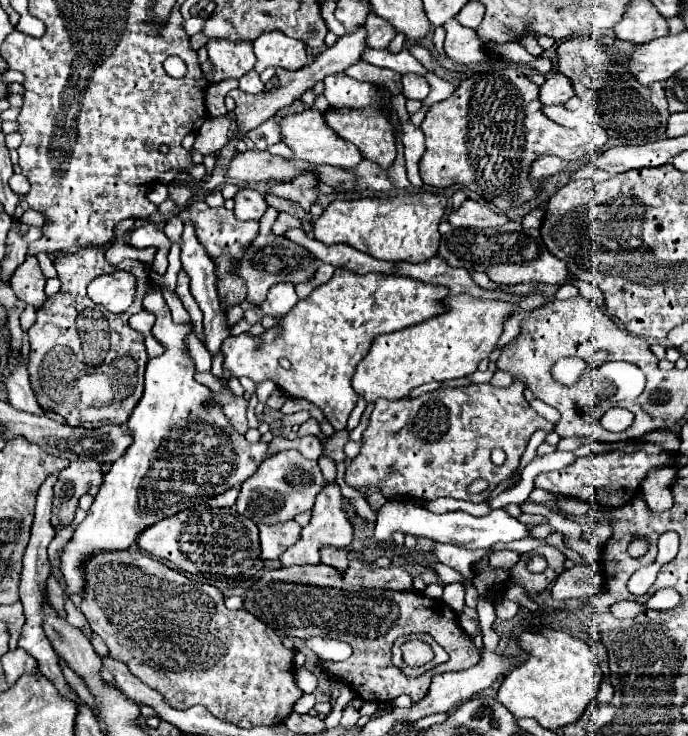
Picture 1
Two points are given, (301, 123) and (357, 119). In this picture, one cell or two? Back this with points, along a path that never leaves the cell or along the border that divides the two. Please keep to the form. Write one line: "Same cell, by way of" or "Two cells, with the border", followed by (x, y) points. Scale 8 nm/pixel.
Two cells, with the border (328, 108), (323, 115), (326, 124), (338, 136), (341, 136), (342, 140), (347, 140), (354, 144), (365, 159)

